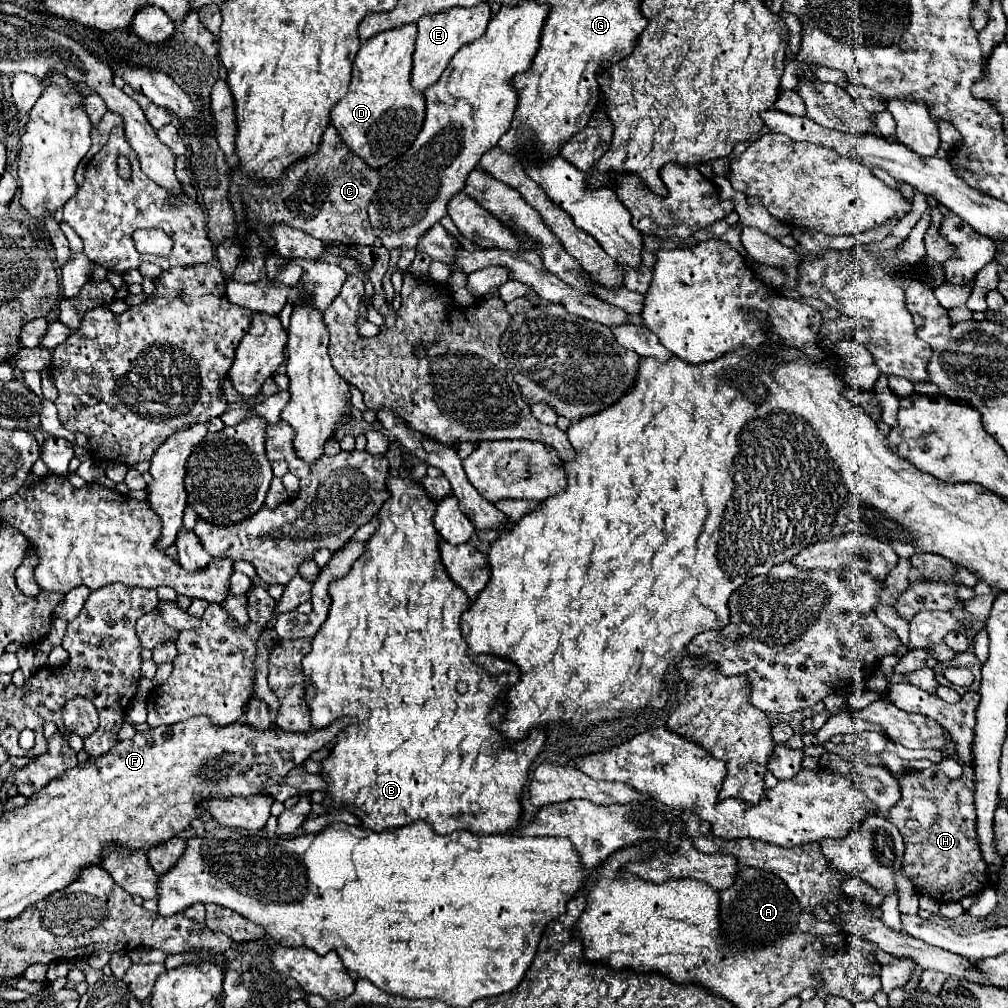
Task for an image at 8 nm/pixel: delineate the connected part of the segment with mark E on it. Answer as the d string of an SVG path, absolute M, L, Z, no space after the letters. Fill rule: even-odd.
M480 3L476 7L452 7L446 13L424 15L418 21L418 39L414 51L414 69L412 69L412 85L418 91L424 91L432 83L436 83L446 69L448 61L458 53L458 49L486 33L486 25L490 21L490 7Z

